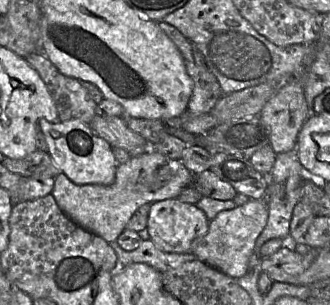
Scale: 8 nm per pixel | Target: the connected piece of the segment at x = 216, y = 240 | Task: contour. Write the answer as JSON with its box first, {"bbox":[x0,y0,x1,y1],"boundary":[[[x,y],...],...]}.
{"bbox":[191,199,268,279],"boundary":[[[250,199],[244,205],[219,212],[209,222],[207,234],[194,242],[191,253],[196,256],[196,260],[200,260],[234,279],[242,277],[247,272],[256,239],[267,223],[268,211],[265,199]]]}

